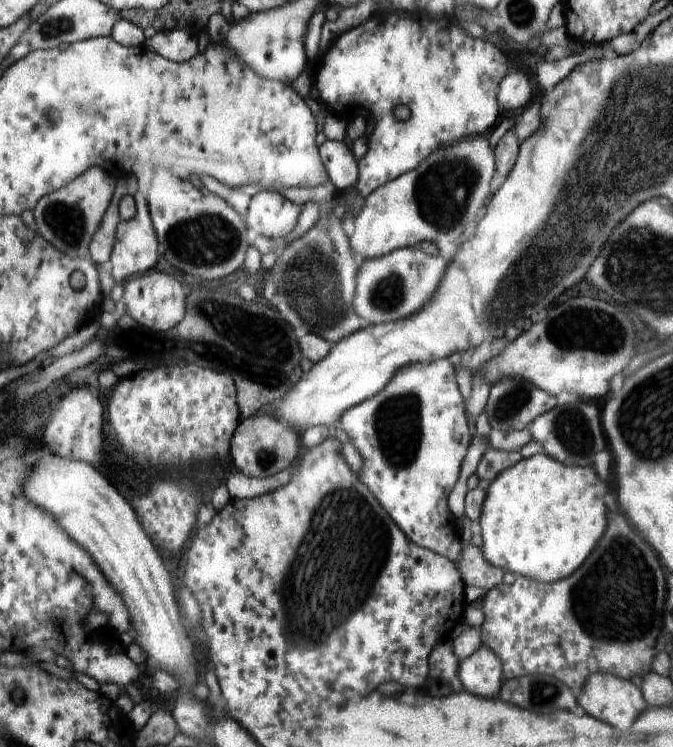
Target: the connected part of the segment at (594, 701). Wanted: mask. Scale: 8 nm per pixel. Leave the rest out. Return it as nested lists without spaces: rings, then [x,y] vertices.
[[[595,672],[589,678],[590,680],[581,690],[582,696],[578,698],[578,702],[586,710],[586,714],[590,714],[598,720],[604,720],[620,730],[628,730],[632,726],[632,722],[636,720],[636,716],[646,710],[646,702],[631,679],[621,679],[613,674],[601,672]]]

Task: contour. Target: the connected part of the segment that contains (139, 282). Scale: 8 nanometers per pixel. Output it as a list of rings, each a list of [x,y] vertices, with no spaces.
[[[154,269],[130,277],[122,284],[122,298],[126,304],[126,312],[138,324],[154,330],[154,332],[160,332],[160,330],[174,328],[184,318],[186,292],[178,284],[178,280],[174,280],[172,276]]]

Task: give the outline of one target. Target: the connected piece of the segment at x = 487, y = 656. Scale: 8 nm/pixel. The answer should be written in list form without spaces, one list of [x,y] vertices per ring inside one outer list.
[[[482,644],[468,658],[459,661],[457,671],[462,686],[484,698],[494,698],[504,681],[501,659]]]

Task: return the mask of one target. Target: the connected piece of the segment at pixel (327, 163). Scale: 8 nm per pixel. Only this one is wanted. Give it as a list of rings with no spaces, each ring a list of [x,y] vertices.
[[[325,141],[319,146],[320,158],[330,182],[346,193],[355,188],[359,166],[348,141]]]

